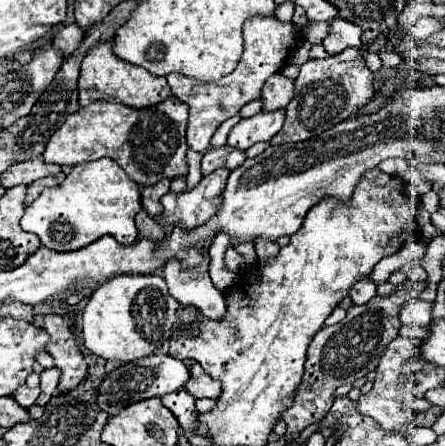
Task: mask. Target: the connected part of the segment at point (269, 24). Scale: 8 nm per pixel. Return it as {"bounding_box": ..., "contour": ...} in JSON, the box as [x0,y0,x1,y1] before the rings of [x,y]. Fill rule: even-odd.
{"bounding_box":[168,16,298,152],"contour":[[[254,16],[244,24],[244,54],[234,72],[216,80],[216,82],[200,82],[180,74],[168,74],[168,84],[172,94],[190,106],[190,120],[188,120],[188,146],[192,150],[204,152],[210,146],[210,138],[216,128],[230,116],[234,116],[244,104],[250,100],[260,98],[264,82],[290,58],[298,36],[292,24],[282,24],[276,18]]]}

